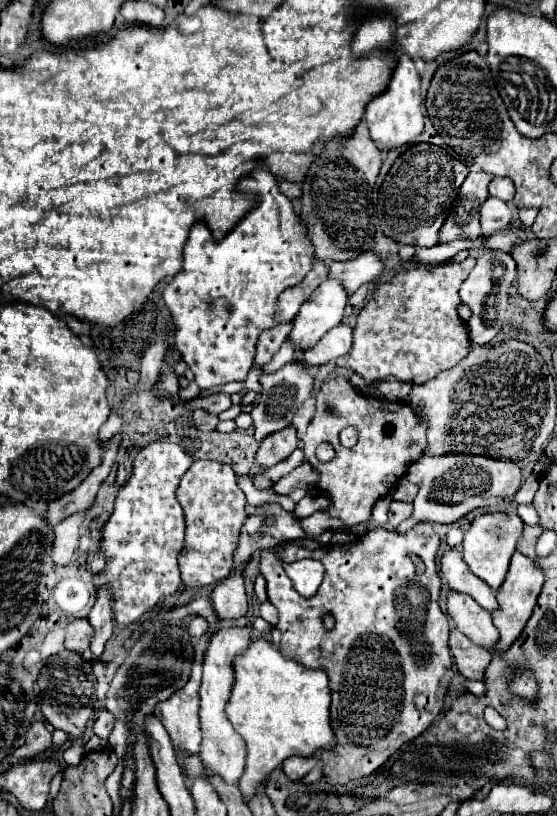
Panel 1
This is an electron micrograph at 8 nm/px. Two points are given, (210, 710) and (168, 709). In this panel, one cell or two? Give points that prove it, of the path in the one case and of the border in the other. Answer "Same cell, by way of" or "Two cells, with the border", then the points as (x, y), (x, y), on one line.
Two cells, with the border (199, 753), (202, 744), (202, 730), (199, 718), (200, 696), (198, 691), (201, 687), (202, 681)

